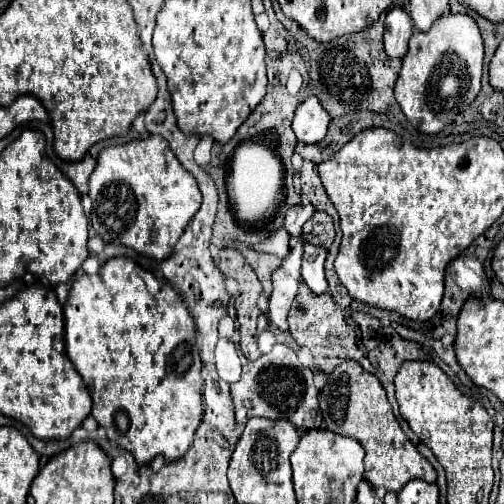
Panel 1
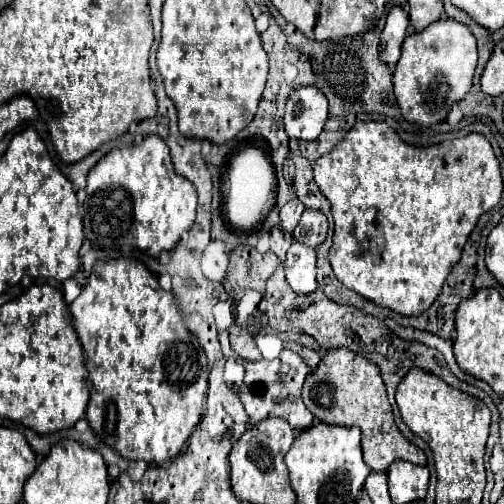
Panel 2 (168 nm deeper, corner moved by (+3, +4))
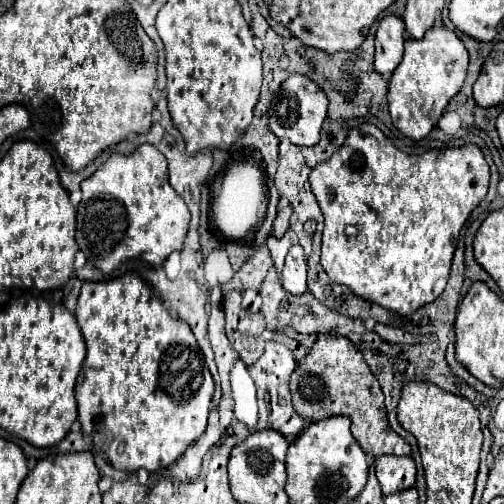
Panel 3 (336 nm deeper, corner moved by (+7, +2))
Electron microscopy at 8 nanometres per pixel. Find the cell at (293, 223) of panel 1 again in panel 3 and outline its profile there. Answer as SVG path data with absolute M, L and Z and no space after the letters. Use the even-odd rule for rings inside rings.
M292 207L280 209L276 215L276 221L274 221L274 237L282 237L288 231L290 221L292 221Z

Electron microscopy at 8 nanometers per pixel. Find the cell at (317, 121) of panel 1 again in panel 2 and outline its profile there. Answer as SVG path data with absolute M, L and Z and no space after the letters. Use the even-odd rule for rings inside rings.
M314 85L294 89L284 107L284 129L292 139L314 141L328 119L328 99Z

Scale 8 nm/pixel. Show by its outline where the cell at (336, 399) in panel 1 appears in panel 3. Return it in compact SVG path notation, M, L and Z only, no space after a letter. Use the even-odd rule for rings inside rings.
M318 335L314 347L308 351L304 363L296 367L290 381L292 403L300 417L308 421L322 421L334 415L346 415L352 421L352 435L358 439L362 451L370 457L380 455L412 455L410 445L392 431L386 417L384 395L378 379L372 375L362 353L346 337Z

